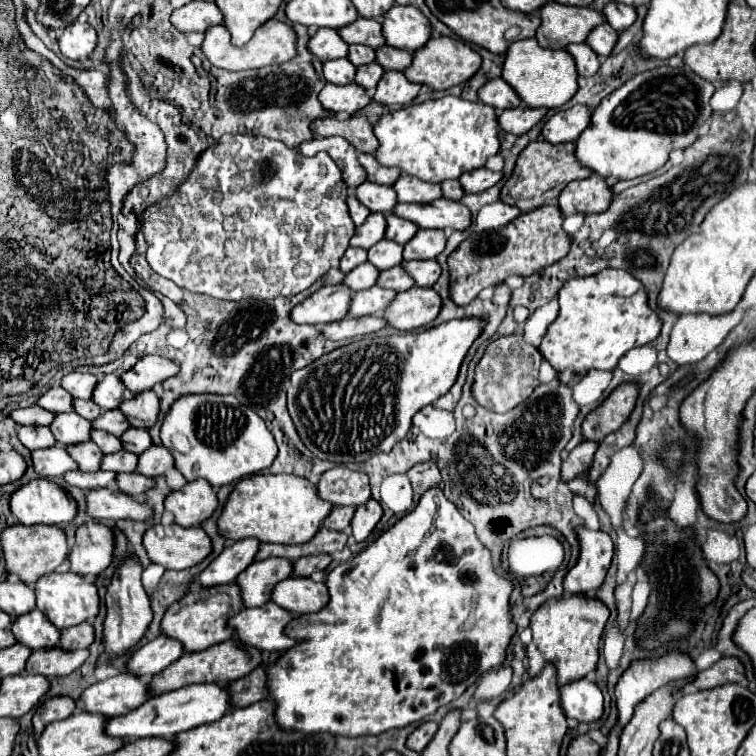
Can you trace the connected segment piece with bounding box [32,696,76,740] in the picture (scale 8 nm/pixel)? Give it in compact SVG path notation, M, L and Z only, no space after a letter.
M54 696L54 698L48 698L44 704L40 704L36 708L36 714L34 714L34 734L36 734L36 740L38 740L38 734L42 734L42 730L54 722L54 720L62 720L62 718L68 718L72 712L74 712L74 700L68 698L68 696Z

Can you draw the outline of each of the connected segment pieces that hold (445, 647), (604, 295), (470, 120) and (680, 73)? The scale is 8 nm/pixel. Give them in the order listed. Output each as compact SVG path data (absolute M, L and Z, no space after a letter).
M440 488L428 490L410 514L402 516L392 528L388 528L380 538L376 538L364 552L360 552L352 560L352 564L348 566L340 564L332 572L328 572L326 586L330 590L330 602L320 612L294 618L286 628L286 634L290 638L306 640L306 642L300 642L294 648L286 650L282 658L268 670L268 688L270 688L268 700L276 702L276 722L284 730L332 732L338 736L368 736L420 722L422 718L434 714L440 706L446 706L454 702L458 696L462 696L466 688L478 680L478 676L486 674L492 668L498 668L504 662L506 648L516 632L516 624L512 622L512 614L510 614L510 594L514 588L512 580L496 572L490 558L490 550L482 546L482 542L474 532L474 526L458 512L458 508L442 494Z
M606 268L584 278L570 278L558 294L560 312L542 338L540 352L554 370L572 368L576 374L588 370L614 370L618 360L632 348L650 344L662 328L662 320L648 306L648 296L632 274Z
M456 96L398 108L380 118L374 134L380 140L374 156L382 166L400 168L404 174L432 184L458 178L466 170L482 168L486 160L500 150L496 110L488 104L468 102Z
M658 66L642 74L636 74L624 86L620 86L610 96L606 96L600 102L600 106L594 110L590 126L576 140L576 158L584 166L592 168L594 174L604 178L614 176L618 180L632 180L644 174L652 174L668 162L668 156L672 150L676 148L684 150L696 142L696 138L700 136L702 124L712 116L710 98L714 90L716 90L714 84L700 78L690 68Z

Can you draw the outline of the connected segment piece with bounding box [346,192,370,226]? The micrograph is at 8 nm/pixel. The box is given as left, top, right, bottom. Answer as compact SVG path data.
M350 192L350 196L346 198L346 204L348 204L348 208L350 208L350 216L352 216L354 224L360 226L360 224L366 220L366 216L370 214L370 210L366 210L366 206L362 206L362 204L358 202L358 198L352 196L352 192Z

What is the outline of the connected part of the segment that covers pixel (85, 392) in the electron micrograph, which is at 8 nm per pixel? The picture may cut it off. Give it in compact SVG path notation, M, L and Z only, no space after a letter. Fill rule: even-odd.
M70 372L62 378L62 388L66 388L74 398L90 400L94 386L98 384L98 378L94 374L82 374L82 372Z

